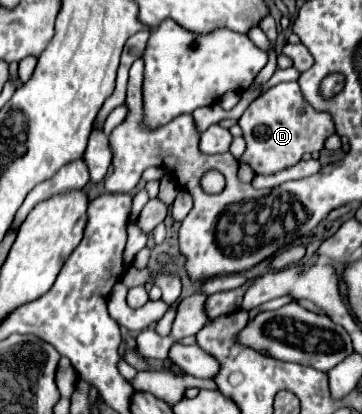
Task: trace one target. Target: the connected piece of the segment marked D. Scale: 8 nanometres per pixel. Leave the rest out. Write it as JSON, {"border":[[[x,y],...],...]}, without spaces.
{"border":[[[298,82],[278,84],[258,96],[242,114],[238,126],[242,128],[246,140],[242,162],[246,162],[256,174],[276,174],[292,164],[298,164],[304,154],[320,152],[324,140],[334,134],[332,116],[328,116],[328,112],[316,112],[304,100]]]}

